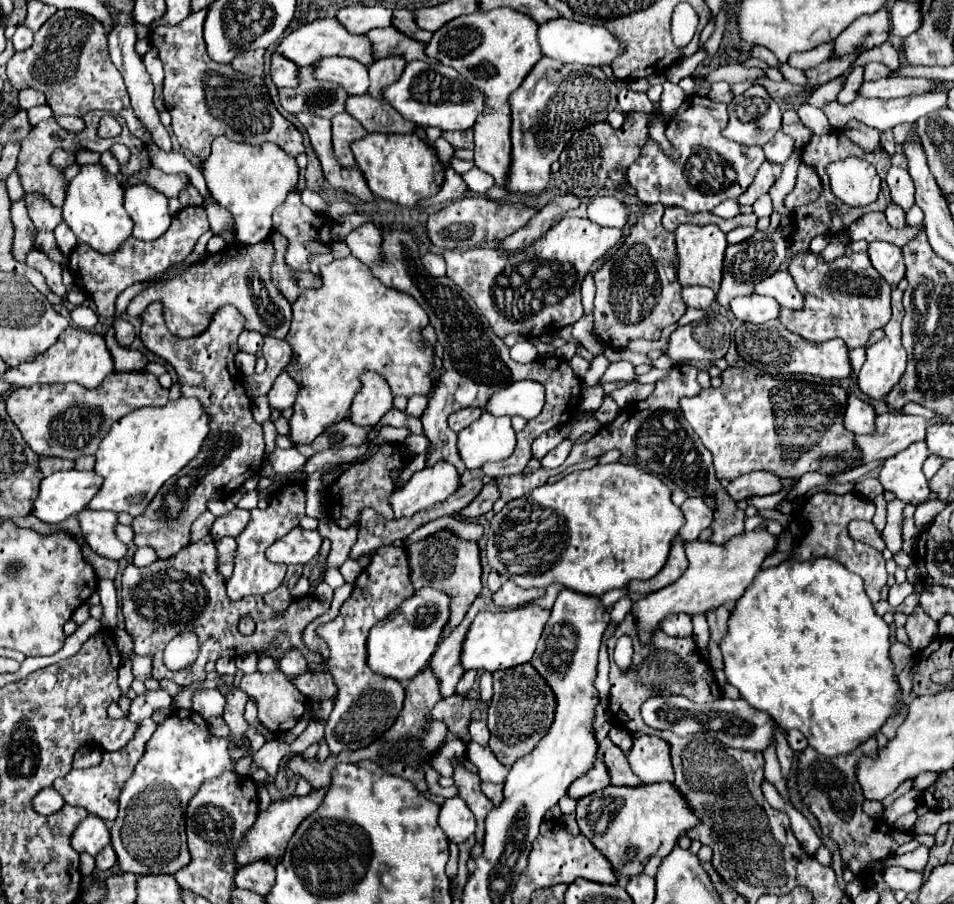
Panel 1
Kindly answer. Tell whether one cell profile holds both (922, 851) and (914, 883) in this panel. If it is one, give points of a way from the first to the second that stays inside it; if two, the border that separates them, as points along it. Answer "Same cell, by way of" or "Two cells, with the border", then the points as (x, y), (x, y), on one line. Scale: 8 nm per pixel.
Two cells, with the border (883, 872), (885, 871), (885, 868), (890, 868), (891, 866), (902, 866), (902, 868), (906, 868), (906, 870), (914, 870), (915, 872), (921, 873)

